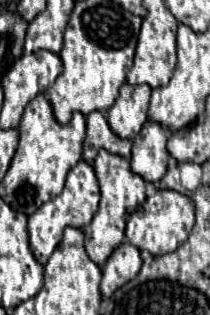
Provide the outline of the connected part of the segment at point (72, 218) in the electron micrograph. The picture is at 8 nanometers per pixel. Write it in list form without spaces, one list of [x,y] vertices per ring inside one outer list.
[[[80,160],[66,176],[66,184],[64,190],[52,198],[50,202],[42,204],[34,214],[28,216],[28,234],[30,234],[30,248],[34,252],[34,256],[38,258],[38,262],[46,264],[46,260],[50,258],[50,254],[54,252],[54,248],[58,246],[58,242],[62,240],[62,232],[66,226],[76,226],[82,228],[86,226],[94,212],[98,210],[98,202],[100,202],[100,188],[98,188],[98,180],[94,174],[94,168]]]

